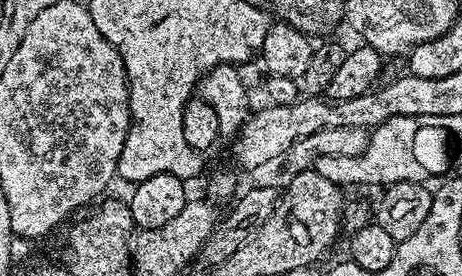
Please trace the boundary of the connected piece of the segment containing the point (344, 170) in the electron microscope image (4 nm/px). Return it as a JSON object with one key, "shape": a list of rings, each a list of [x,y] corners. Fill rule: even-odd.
{"shape":[[[412,116],[390,117],[382,124],[371,128],[369,144],[360,156],[346,156],[337,161],[335,158],[321,158],[318,169],[322,177],[339,183],[341,188],[348,187],[378,187],[385,189],[396,182],[424,183],[429,174],[418,165],[414,157],[414,137],[417,136],[416,123],[412,123]]]}

